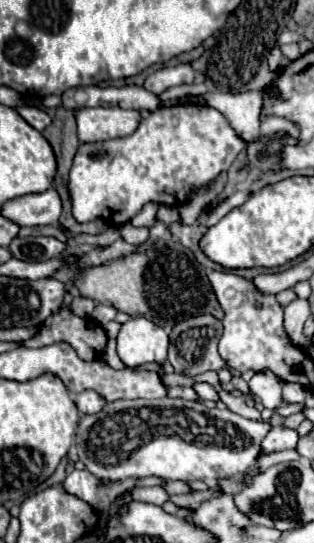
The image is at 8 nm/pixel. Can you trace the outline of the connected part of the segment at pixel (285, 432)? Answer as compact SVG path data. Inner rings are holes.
M276 426L268 432L268 436L262 442L262 450L268 452L276 452L276 450L288 450L294 448L298 442L298 432L286 426Z

